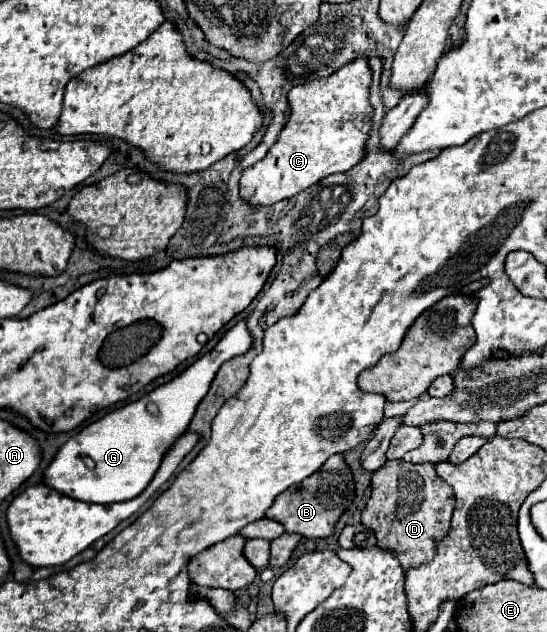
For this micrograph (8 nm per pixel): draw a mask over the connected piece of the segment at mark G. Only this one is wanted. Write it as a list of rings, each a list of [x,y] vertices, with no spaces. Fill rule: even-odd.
[[[239,321],[221,337],[211,353],[191,363],[179,377],[157,387],[149,395],[143,395],[139,401],[107,413],[99,421],[73,435],[43,471],[43,485],[49,485],[57,493],[71,499],[103,505],[137,497],[153,479],[153,473],[159,469],[165,451],[179,435],[187,431],[191,417],[199,401],[207,395],[219,367],[231,357],[247,353],[251,343],[253,339],[245,321]],[[147,403],[155,403],[159,407],[159,417],[147,413]]]

